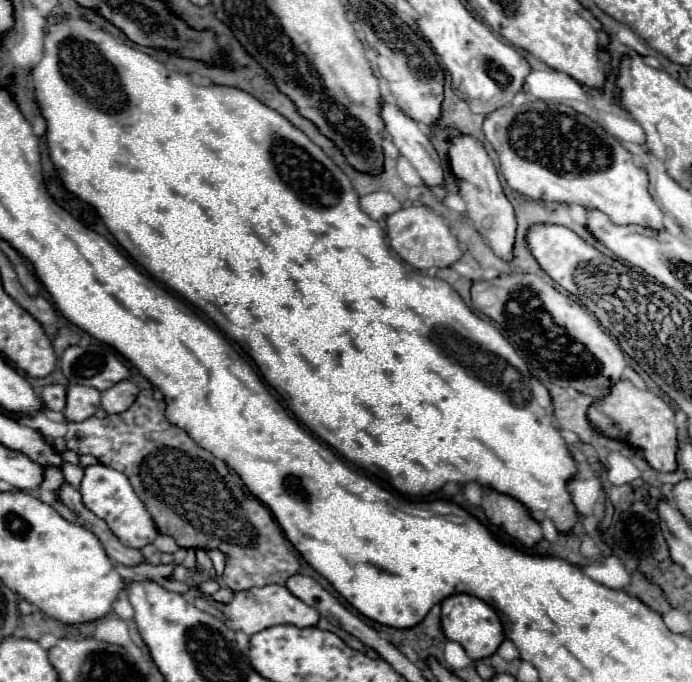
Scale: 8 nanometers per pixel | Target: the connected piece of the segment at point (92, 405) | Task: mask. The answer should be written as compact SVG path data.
M74 384L72 388L68 388L64 416L70 422L82 422L82 420L94 416L98 406L100 406L100 392L96 388Z

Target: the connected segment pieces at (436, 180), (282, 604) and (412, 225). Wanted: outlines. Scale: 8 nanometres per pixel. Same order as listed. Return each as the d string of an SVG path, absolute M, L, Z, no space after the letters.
M382 100L380 116L384 120L384 128L390 134L394 146L400 150L404 158L412 162L422 182L426 186L442 186L440 158L432 148L426 132L418 126L418 122L408 118L402 110L398 110L394 104L386 100Z
M270 584L270 586L264 586L264 588L250 588L246 592L236 592L230 604L218 604L218 602L212 602L212 604L222 610L222 614L228 620L226 624L232 630L240 630L248 636L252 636L252 634L256 634L264 628L276 626L276 624L290 624L290 626L298 626L298 628L310 628L310 626L316 626L318 620L320 620L320 612L316 608L304 604L286 586L276 586L276 584Z
M428 206L400 208L398 212L386 218L386 224L388 224L388 238L390 238L392 250L416 270L428 270L432 266L446 268L452 262L460 260L462 256L462 250L458 248L458 240L452 236L446 222Z

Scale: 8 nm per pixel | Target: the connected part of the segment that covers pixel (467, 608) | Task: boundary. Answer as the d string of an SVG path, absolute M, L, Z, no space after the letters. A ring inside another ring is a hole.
M452 594L446 600L442 600L442 630L448 640L454 640L464 646L466 654L472 660L482 660L492 656L500 642L504 640L504 630L500 624L498 614L480 598L470 596L470 594Z

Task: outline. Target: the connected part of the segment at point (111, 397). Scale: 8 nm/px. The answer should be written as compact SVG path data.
M130 380L118 382L116 386L102 392L102 408L108 414L120 414L132 406L138 392L140 392L140 388L134 382L130 382Z

